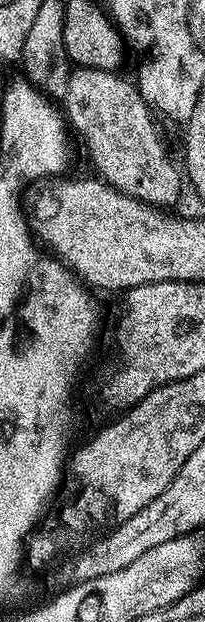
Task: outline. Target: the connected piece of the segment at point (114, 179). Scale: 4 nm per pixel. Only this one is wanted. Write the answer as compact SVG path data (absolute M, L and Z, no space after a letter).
M74 68L67 78L66 95L63 98L63 111L68 124L79 133L87 153L97 169L96 173L112 188L128 197L137 198L154 208L169 209L175 204L181 193L182 174L179 173L163 147L155 123L153 111L145 102L138 86L132 81L121 77L114 71L97 68Z

